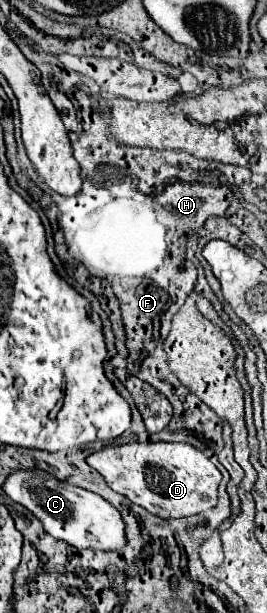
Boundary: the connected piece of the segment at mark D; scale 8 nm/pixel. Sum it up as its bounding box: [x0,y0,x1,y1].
[87,442,221,518]

